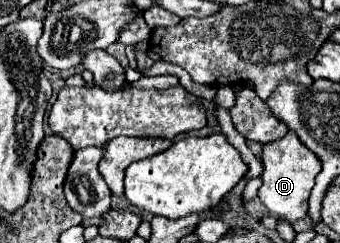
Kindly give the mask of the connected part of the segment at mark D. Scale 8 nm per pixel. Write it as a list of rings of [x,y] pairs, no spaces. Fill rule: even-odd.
[[[288,132],[282,140],[264,146],[264,176],[258,190],[260,202],[280,220],[294,224],[308,216],[308,196],[314,186],[314,178],[320,172],[320,160],[310,152],[294,132]]]

